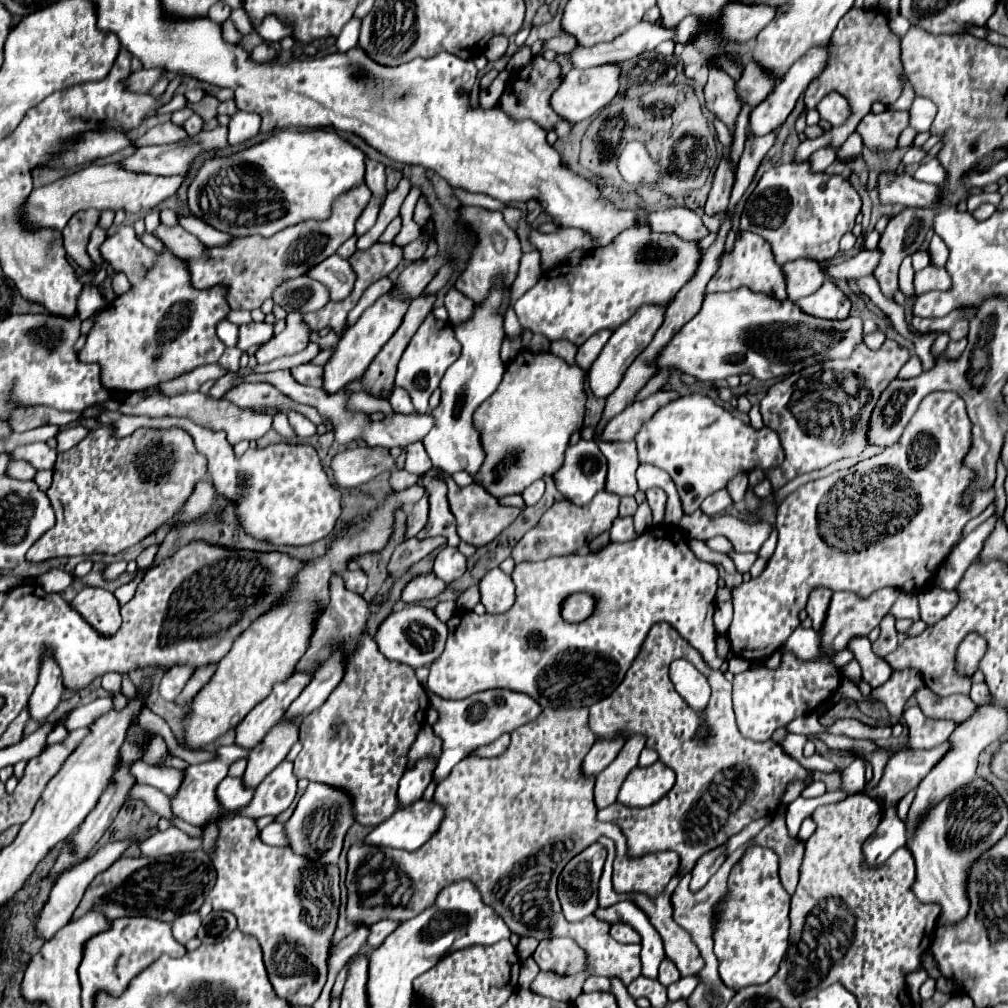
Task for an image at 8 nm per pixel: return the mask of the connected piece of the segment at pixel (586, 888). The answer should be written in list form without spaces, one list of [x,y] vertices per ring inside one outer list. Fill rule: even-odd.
[[[595,842],[577,854],[563,870],[559,878],[561,900],[577,900],[577,920],[591,916],[597,904],[597,884],[607,858],[607,850]]]

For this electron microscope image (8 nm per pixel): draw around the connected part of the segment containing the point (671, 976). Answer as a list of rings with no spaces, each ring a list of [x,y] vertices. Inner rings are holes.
[[[665,958],[665,960],[661,962],[661,968],[659,968],[659,982],[661,982],[663,986],[669,986],[669,984],[677,982],[679,978],[681,978],[681,974],[677,972],[677,966],[675,966],[669,958]]]

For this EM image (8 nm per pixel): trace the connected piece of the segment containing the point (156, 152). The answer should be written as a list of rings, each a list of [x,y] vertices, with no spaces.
[[[217,126],[215,130],[201,132],[197,136],[187,136],[177,144],[141,146],[121,164],[133,172],[147,172],[161,176],[187,174],[197,156],[225,146],[227,146],[227,128]]]

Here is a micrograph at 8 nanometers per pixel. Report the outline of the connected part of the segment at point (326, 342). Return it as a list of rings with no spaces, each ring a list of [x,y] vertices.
[[[331,330],[325,338],[319,337],[317,332],[311,331],[310,333],[310,341],[318,343],[323,350],[331,350],[331,348],[337,344],[337,340],[339,340],[339,336],[337,336],[335,330]]]

